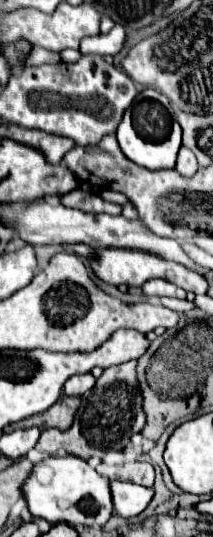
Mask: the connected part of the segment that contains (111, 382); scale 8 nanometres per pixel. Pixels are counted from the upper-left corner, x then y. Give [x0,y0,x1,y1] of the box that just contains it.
[42,360,146,458]

